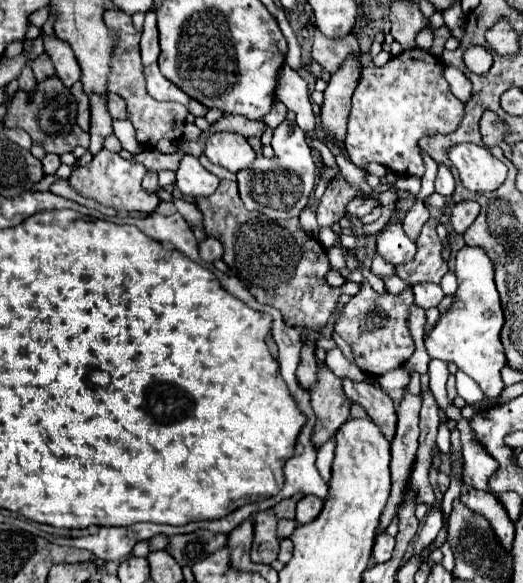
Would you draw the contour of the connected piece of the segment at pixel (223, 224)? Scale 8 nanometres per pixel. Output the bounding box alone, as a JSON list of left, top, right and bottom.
[194,180,342,330]

